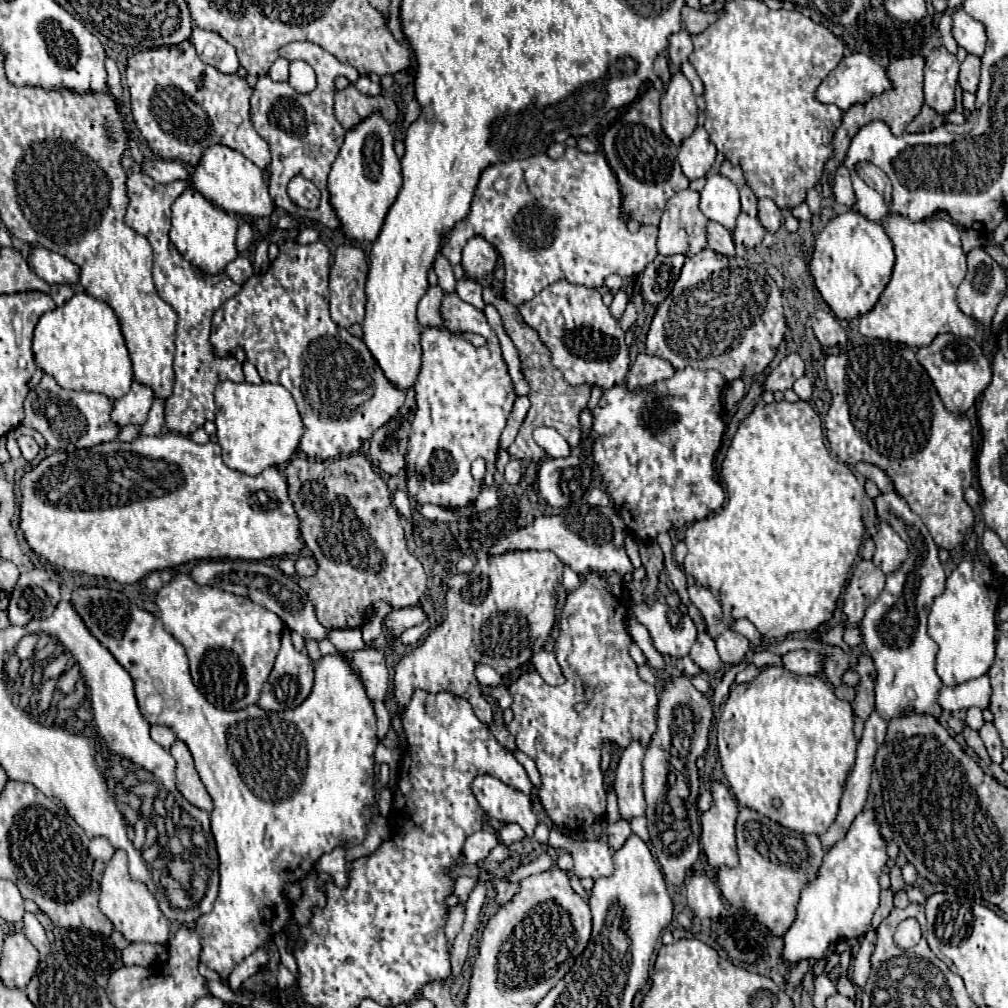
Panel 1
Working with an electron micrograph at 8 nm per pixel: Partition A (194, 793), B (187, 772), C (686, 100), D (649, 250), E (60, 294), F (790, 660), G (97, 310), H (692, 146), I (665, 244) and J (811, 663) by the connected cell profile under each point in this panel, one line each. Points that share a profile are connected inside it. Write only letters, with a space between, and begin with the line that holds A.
A B
C
D
E
F J
G
H
I

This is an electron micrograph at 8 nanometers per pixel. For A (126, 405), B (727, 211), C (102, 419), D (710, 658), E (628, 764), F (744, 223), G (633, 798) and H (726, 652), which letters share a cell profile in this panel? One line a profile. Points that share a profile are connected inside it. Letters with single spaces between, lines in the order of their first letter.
A
B
C
D
E G
F
H

